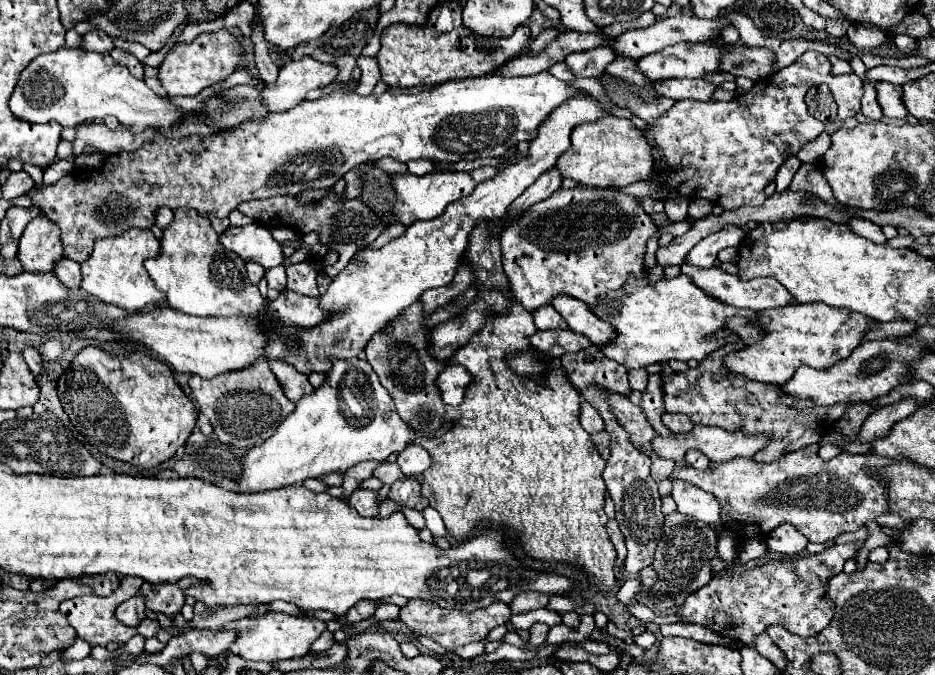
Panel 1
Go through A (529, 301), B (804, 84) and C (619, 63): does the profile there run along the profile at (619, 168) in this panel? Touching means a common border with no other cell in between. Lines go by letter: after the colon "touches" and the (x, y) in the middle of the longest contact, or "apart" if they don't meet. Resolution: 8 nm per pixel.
A: touches (595, 187)
B: touches (645, 140)
C: apart

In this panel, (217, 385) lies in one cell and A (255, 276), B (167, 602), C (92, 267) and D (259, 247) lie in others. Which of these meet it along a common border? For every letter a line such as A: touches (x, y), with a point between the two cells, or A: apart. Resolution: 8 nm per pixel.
A: apart
B: apart
C: apart
D: apart

